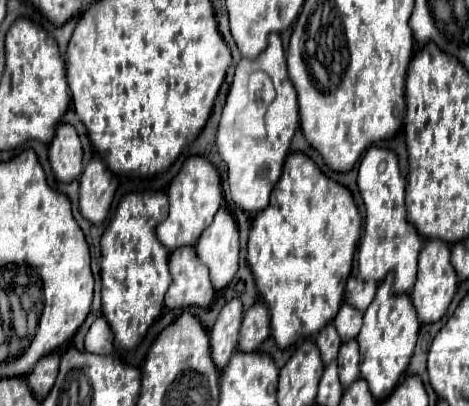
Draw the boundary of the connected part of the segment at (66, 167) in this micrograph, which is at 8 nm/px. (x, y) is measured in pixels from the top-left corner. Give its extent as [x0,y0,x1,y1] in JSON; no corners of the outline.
[49,123,83,183]

